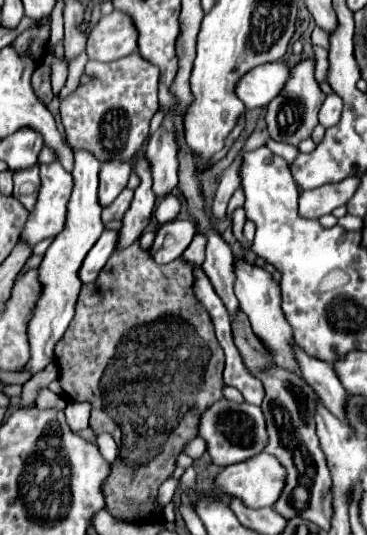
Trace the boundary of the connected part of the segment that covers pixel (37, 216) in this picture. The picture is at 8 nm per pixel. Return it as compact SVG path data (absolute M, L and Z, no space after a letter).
M60 163L40 167L42 187L36 209L30 213L20 239L36 245L46 237L56 237L64 229L66 207L72 195L72 175Z

